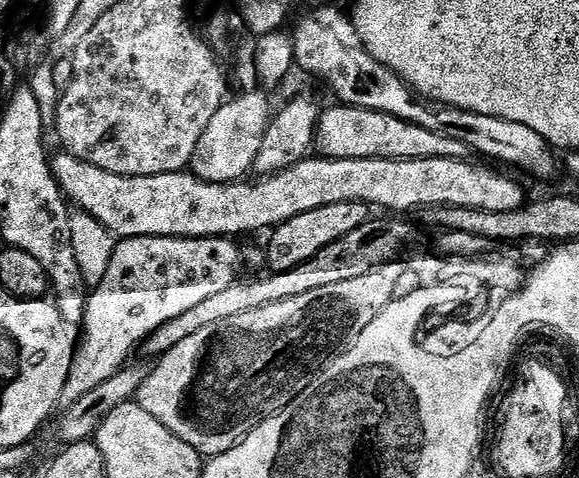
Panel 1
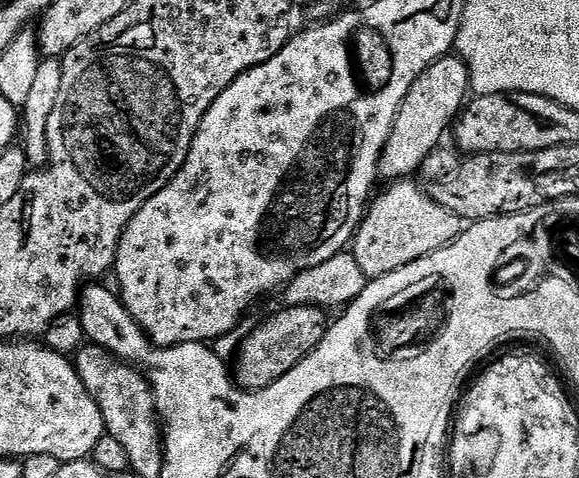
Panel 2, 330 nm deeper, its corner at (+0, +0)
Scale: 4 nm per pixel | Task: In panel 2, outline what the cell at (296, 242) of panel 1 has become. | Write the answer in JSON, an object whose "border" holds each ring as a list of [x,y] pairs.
{"border":[[[449,54],[434,61],[410,86],[396,115],[390,138],[380,155],[379,179],[395,182],[415,177],[416,171],[432,156],[444,135],[449,135],[458,117],[470,100],[470,74],[466,62],[459,55]]]}

